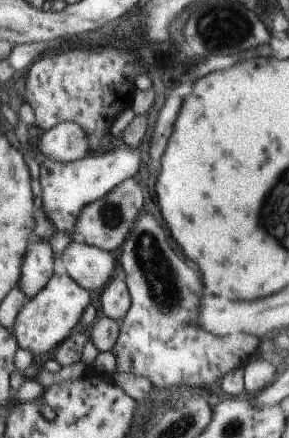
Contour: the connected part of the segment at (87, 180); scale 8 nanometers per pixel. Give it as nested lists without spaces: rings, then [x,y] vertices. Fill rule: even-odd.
[[[126,144],[120,147],[92,151],[80,161],[62,163],[52,158],[44,157],[40,164],[40,184],[42,187],[42,209],[49,221],[54,225],[55,231],[67,231],[72,239],[79,236],[76,221],[83,213],[85,206],[98,202],[106,197],[120,183],[134,177],[140,169],[140,157],[134,151],[136,147]]]

